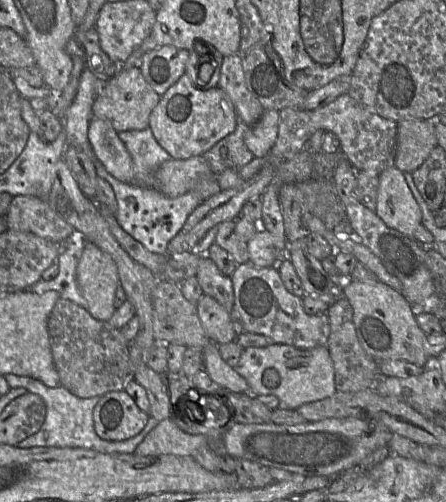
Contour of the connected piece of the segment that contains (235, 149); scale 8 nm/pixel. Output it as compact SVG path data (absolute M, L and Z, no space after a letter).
M237 116L237 126L234 132L217 142L203 158L213 173L221 175L226 169L240 169L255 157L244 142L244 135L249 126Z

